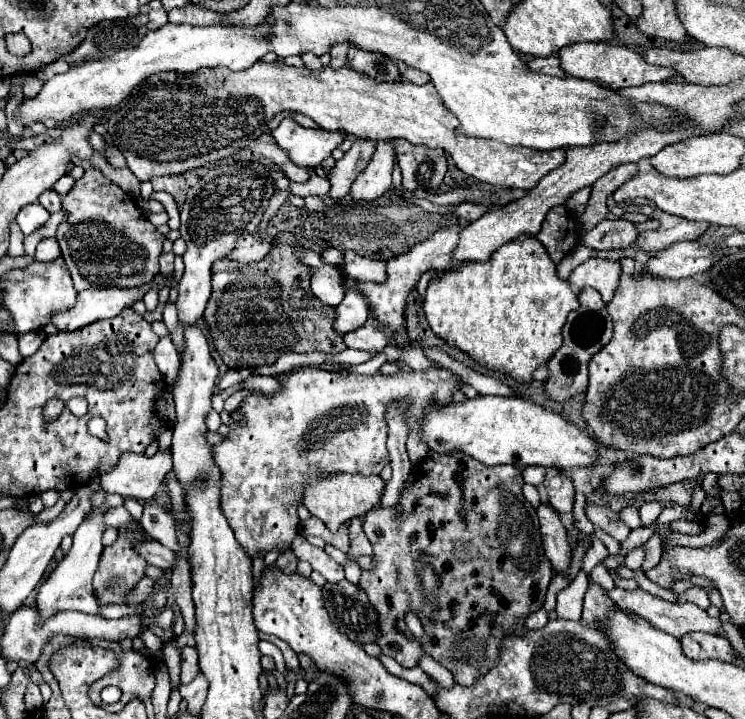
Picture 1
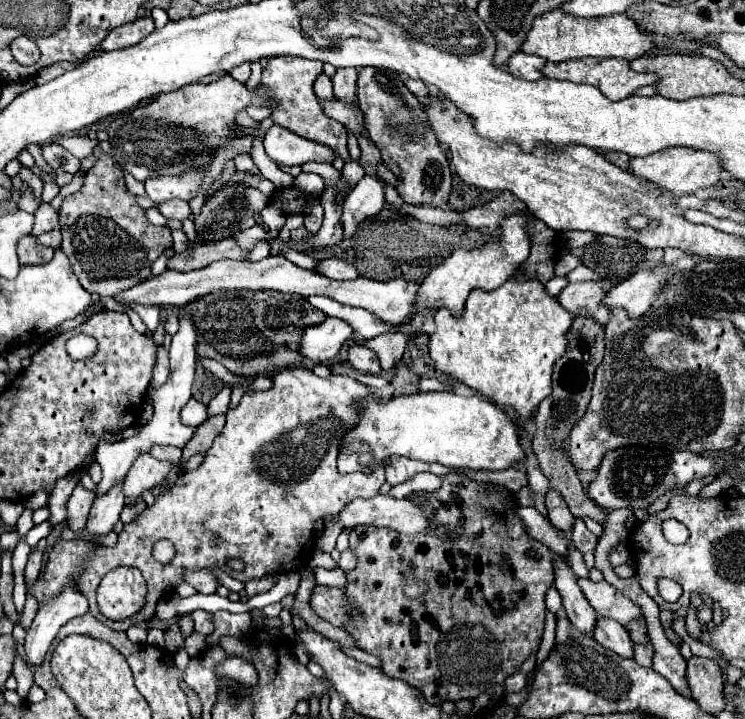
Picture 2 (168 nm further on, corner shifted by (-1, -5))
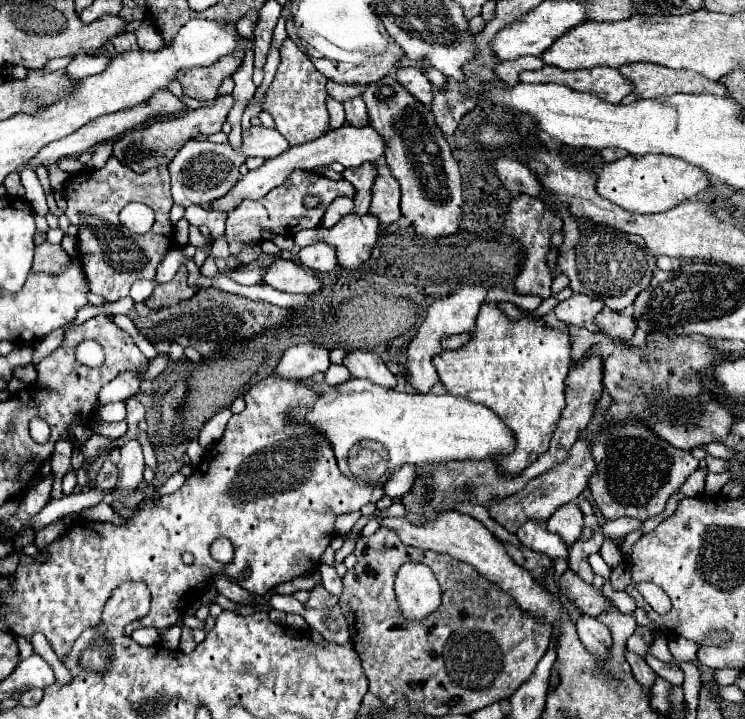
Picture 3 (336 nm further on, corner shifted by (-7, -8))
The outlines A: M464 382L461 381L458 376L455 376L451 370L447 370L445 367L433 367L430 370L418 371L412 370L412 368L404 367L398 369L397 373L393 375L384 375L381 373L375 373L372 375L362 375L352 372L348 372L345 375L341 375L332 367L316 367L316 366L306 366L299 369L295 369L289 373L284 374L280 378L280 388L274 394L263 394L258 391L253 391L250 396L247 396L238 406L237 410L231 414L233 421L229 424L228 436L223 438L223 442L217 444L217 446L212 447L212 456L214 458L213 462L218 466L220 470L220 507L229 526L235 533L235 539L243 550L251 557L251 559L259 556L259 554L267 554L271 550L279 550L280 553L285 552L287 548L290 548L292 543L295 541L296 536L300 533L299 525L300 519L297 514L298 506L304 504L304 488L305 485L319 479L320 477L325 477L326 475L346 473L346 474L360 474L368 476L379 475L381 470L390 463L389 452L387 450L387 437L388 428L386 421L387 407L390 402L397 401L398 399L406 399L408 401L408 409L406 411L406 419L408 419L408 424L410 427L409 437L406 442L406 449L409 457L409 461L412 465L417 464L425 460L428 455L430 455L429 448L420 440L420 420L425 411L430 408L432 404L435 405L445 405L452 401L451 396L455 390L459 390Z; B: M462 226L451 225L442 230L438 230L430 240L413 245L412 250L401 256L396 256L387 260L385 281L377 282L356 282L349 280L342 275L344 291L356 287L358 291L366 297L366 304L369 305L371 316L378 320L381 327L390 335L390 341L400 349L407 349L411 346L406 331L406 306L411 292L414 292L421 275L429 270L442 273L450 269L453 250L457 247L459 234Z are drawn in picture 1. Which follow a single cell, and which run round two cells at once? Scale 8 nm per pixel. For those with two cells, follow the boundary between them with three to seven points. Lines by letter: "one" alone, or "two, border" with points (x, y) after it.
A: one
B: one

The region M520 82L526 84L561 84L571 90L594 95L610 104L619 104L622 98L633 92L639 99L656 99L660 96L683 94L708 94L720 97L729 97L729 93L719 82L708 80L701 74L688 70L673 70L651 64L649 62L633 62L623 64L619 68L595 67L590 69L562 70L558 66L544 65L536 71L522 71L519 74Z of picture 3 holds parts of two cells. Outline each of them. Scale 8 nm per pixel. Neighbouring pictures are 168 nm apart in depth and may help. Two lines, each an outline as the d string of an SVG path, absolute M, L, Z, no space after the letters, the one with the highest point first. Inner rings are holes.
M633 62L617 68L633 86L639 99L656 99L660 96L683 94L708 94L729 97L719 82L708 80L701 74L688 70L673 70L649 62Z
M544 65L536 71L522 71L520 82L526 84L561 84L571 90L594 95L610 104L619 104L622 98L633 92L628 79L616 68L562 70L558 66Z

